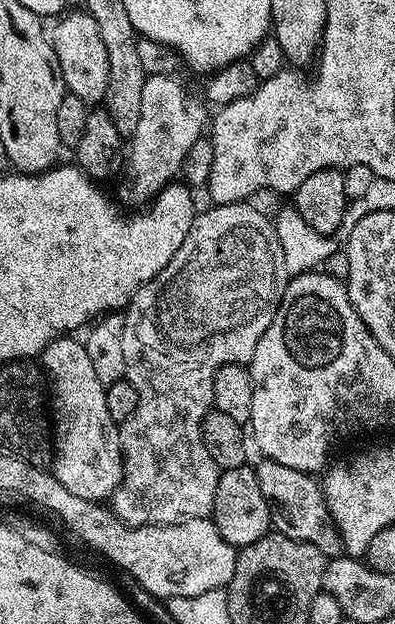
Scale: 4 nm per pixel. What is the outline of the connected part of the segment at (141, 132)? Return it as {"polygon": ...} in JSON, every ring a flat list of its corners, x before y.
{"polygon":[[174,75,146,76,144,90,140,93,140,121,136,125,136,133,129,136,128,150,124,155,123,204,149,204,171,181,179,178,192,145,207,134,207,104,201,98,198,100,196,96,189,95,185,85,176,80]]}

